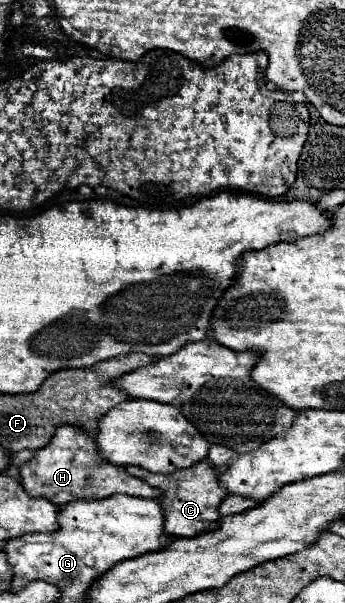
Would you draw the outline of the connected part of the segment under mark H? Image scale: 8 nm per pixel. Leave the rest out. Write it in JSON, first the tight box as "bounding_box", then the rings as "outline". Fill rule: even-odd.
{"bounding_box":[22,424,160,506],"outline":[[[64,424],[56,430],[50,444],[42,450],[36,450],[34,458],[28,460],[22,468],[22,486],[34,498],[48,498],[56,506],[64,506],[74,500],[102,500],[112,494],[128,494],[140,498],[160,498],[158,488],[148,486],[144,480],[130,476],[122,466],[114,466],[98,454],[96,442],[92,436],[86,436],[78,426]]]}

